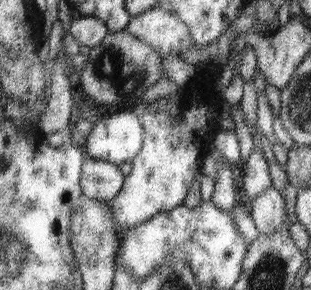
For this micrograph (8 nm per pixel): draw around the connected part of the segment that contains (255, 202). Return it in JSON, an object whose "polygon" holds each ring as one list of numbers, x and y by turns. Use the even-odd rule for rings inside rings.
{"polygon":[[273,187,265,190,263,195,251,199,251,216,261,235,275,235,279,227,287,223,287,204,285,198]]}

